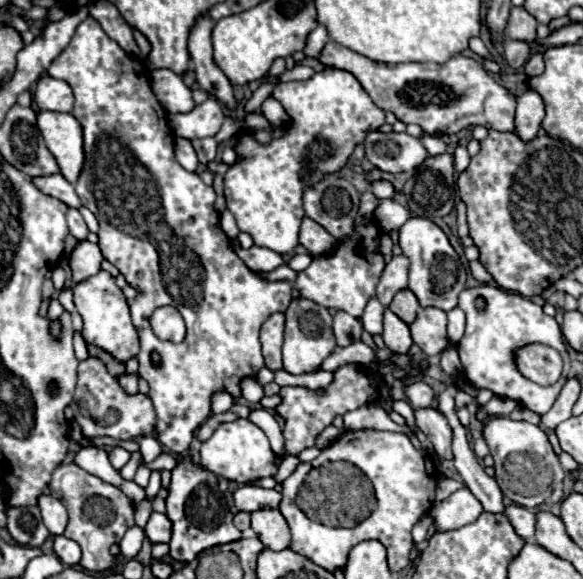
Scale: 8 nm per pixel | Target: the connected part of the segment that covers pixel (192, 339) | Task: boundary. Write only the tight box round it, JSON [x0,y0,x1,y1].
[48,16,292,562]

